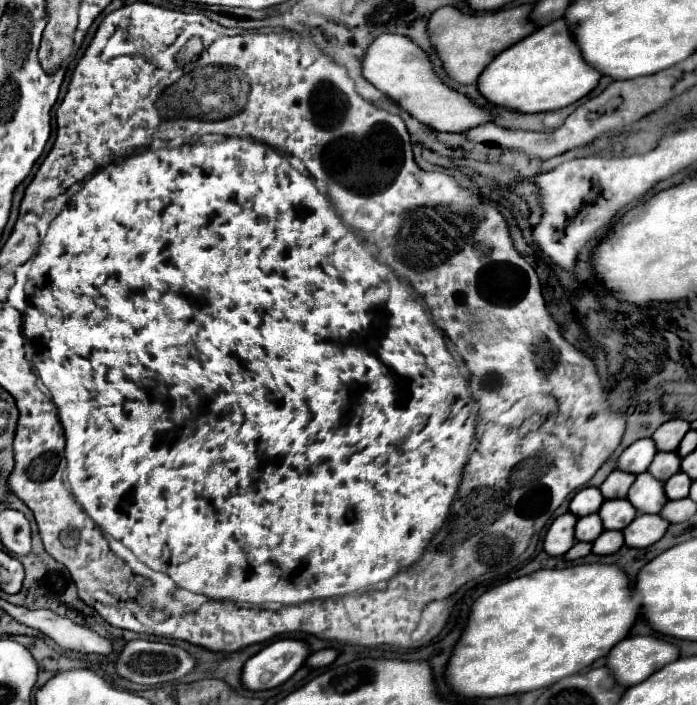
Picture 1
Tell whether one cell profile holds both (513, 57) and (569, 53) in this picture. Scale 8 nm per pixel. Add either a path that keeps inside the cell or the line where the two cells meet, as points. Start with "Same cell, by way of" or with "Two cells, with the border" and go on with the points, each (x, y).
Same cell, by way of (561, 54)

